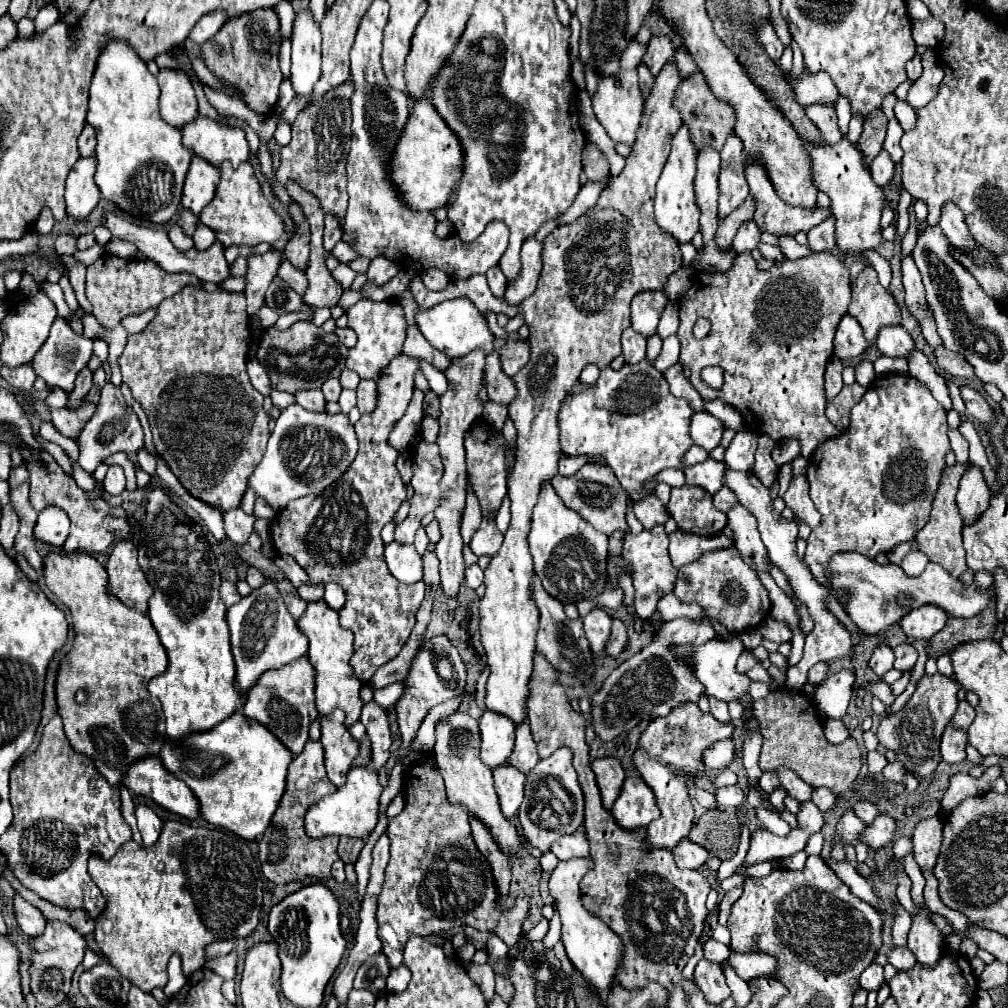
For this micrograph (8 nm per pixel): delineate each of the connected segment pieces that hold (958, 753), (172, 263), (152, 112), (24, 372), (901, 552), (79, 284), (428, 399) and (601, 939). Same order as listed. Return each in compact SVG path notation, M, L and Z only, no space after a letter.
M947 724L943 738L941 738L941 756L947 764L963 762L965 760L965 746L967 746L967 732Z
M105 214L103 216L103 226L107 226L113 236L119 236L123 240L133 242L149 260L161 264L161 268L165 268L165 272L189 272L189 274L197 276L199 280L215 282L215 284L221 282L221 280L225 280L225 278L229 278L229 264L227 264L227 260L223 256L223 246L217 244L217 242L209 250L203 250L203 252L201 250L195 250L195 248L193 250L187 250L187 252L181 252L181 250L177 250L171 244L167 232L161 230L161 228L137 226L133 222L127 222L127 220L115 216L115 214Z
M109 40L109 44L105 44L103 48L103 54L97 58L89 90L89 110L85 118L85 122L93 126L97 134L95 184L109 202L119 206L133 218L149 220L153 224L165 224L179 210L183 180L193 154L183 148L181 130L173 128L159 116L157 102L159 102L159 84L157 78L147 70L147 64L137 56L137 52L131 48L129 42Z
M25 364L25 366L17 366L17 368L7 368L3 366L1 368L1 376L15 388L19 390L31 390L33 388L33 382L35 382L35 372L31 368L31 364Z
M905 542L905 544L899 544L893 552L889 552L889 560L893 562L893 564L899 564L901 560L903 560L903 556L909 552L909 550L917 550L917 544L915 542Z
M71 255L62 256L61 259L67 264L70 283L74 289L76 298L85 313L91 313L93 307L85 296L86 266L78 263Z
M427 390L425 394L425 416L431 418L439 418L441 410L439 410L439 396L433 390Z
M573 858L569 862L559 862L549 878L549 894L553 896L553 906L561 918L561 940L565 944L565 952L569 960L585 980L589 980L595 988L609 992L615 980L615 972L621 964L623 944L621 938L603 924L603 920L593 916L593 912L585 910L581 904L579 882L591 866L593 862L589 858Z

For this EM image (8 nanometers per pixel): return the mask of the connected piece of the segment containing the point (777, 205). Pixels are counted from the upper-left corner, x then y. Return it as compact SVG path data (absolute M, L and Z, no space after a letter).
M759 162L749 164L747 170L745 170L745 174L747 174L747 182L749 182L749 188L751 188L751 194L753 194L755 200L757 200L757 212L755 212L755 218L753 218L753 220L757 222L757 226L759 226L761 230L767 230L767 232L777 234L777 236L781 236L781 234L793 236L793 234L797 234L797 232L801 232L801 230L803 230L803 232L809 232L813 226L821 224L821 222L827 220L831 214L829 208L795 208L795 206L785 204L785 202L775 194L773 186L769 184L769 178L767 178L767 174L765 174L765 168L763 168Z

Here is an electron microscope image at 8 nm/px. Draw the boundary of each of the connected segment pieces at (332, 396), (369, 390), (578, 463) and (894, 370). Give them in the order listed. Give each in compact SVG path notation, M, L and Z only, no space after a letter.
M329 378L323 384L321 390L323 390L323 394L325 394L328 402L337 402L342 391L342 386L338 378Z
M361 380L357 388L357 408L361 414L373 412L377 406L377 384L375 380Z
M561 456L561 460L559 460L559 474L561 474L561 476L573 476L573 474L575 474L575 472L586 463L599 463L606 465L604 458L601 458L601 456L578 456L578 458Z
M881 356L879 360L873 362L873 366L875 366L875 374L877 376L885 376L885 374L909 374L905 358L887 358L887 356Z

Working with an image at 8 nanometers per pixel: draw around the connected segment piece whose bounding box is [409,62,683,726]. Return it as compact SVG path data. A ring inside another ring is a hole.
M667 62L657 76L645 112L637 130L637 144L631 146L623 172L607 182L597 204L571 224L557 226L543 240L543 270L533 296L519 306L509 306L491 294L485 276L471 276L467 280L451 280L445 290L431 292L417 276L409 290L419 308L429 308L457 296L465 296L477 304L479 310L505 314L509 318L523 316L529 326L527 344L531 358L511 380L517 388L513 404L509 404L509 418L517 428L515 468L507 480L507 494L511 500L511 524L499 552L485 568L485 596L479 604L479 632L491 666L485 684L485 706L497 714L511 718L517 726L527 718L527 682L533 670L535 634L539 624L537 606L533 606L533 560L527 546L531 512L537 504L541 484L557 474L559 426L557 412L569 390L577 384L581 370L587 364L605 368L621 354L621 332L629 328L631 298L643 290L663 288L667 278L681 268L679 244L667 238L653 220L653 196L661 168L669 156L671 140L681 128L681 114L673 110L673 92L681 84L677 68Z

